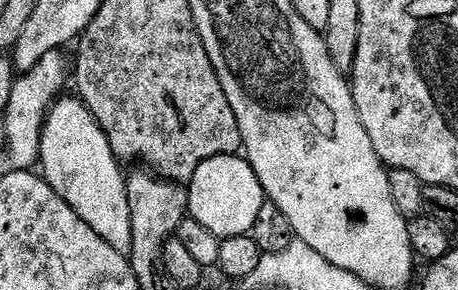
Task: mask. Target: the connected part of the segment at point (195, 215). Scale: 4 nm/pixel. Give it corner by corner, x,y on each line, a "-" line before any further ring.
240,155
216,156
203,162
203,166
195,170
187,187
189,216
199,222
199,226
207,226
211,234
222,238
252,233
255,218
267,203
265,191
255,170
249,165
249,161

